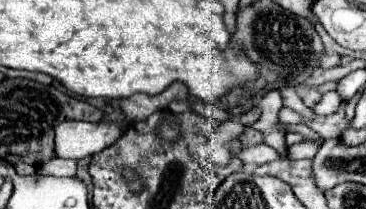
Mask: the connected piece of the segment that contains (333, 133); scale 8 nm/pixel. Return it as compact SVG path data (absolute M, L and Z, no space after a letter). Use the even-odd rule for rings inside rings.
M341 102L339 112L335 112L333 116L317 116L313 122L309 122L309 126L321 136L321 140L339 138L341 132L347 128L347 122L345 122L345 104L347 102Z

